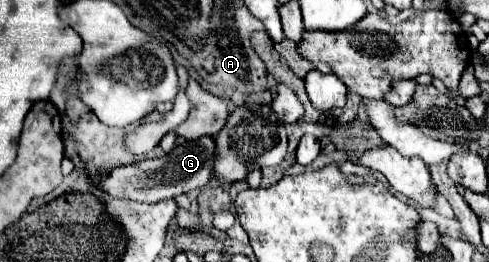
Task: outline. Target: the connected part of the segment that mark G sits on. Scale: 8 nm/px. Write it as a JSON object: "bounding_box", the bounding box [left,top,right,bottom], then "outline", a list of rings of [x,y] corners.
{"bounding_box":[95,137,215,203],"outline":[[[177,137],[173,151],[157,159],[143,159],[133,165],[115,167],[109,173],[103,173],[103,179],[97,183],[95,189],[117,199],[131,199],[141,203],[157,203],[169,197],[175,199],[177,195],[203,187],[213,179],[213,173],[211,173],[213,159],[215,159],[213,137],[201,137],[195,141],[185,141],[183,137]]]}

